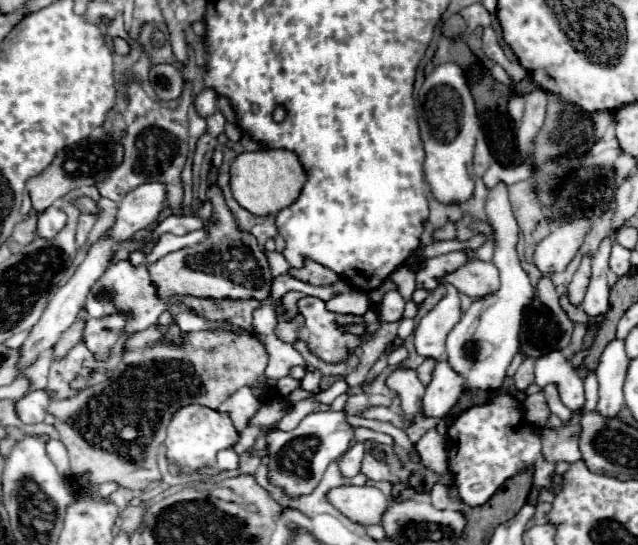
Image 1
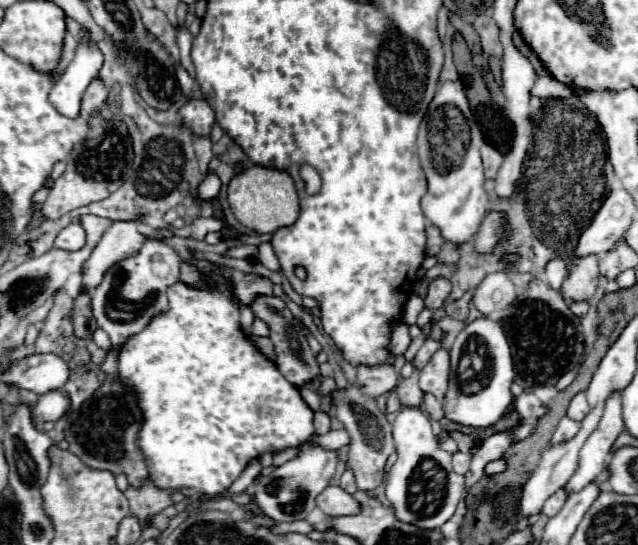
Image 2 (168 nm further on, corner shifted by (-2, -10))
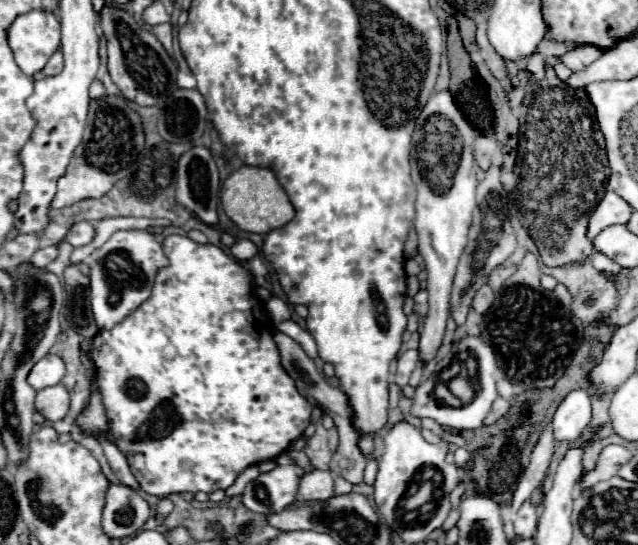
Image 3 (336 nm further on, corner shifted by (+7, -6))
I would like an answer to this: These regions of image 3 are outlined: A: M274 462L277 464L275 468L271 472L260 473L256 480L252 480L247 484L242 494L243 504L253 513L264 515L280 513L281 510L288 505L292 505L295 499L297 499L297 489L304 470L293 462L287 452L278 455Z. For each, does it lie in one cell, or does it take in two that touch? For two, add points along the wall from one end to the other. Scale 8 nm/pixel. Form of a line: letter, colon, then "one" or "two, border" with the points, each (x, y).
A: one

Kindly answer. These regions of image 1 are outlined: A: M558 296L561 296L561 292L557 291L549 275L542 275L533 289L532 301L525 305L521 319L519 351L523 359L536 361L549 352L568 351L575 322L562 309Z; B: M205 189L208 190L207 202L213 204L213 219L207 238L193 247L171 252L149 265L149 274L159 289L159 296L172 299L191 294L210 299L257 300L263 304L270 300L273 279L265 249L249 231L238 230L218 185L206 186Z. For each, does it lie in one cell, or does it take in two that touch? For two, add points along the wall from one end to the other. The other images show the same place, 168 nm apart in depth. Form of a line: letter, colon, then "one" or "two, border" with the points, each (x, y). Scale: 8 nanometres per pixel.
A: one
B: one

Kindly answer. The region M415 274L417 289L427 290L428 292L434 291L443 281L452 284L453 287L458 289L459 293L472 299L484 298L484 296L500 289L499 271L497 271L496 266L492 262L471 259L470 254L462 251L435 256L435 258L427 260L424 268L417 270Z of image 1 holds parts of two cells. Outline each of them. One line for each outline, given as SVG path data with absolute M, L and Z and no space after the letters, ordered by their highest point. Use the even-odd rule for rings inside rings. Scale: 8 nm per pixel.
M454 251L427 260L424 268L417 270L415 273L417 289L427 290L428 292L434 291L445 281L448 274L458 270L469 259L470 254Z
M467 260L462 267L445 277L448 284L472 299L484 298L500 289L499 271L492 262Z

